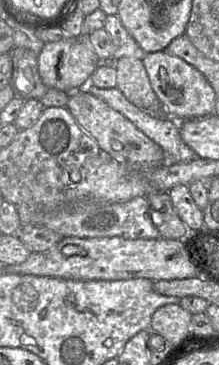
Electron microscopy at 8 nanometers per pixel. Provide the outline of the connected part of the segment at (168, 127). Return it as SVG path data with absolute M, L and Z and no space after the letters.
M88 83L80 90L90 92L129 119L164 150L168 162L189 162L199 158L181 138L177 119L154 116L138 108L117 87L103 89Z

